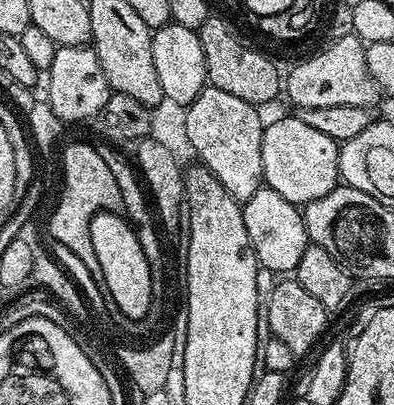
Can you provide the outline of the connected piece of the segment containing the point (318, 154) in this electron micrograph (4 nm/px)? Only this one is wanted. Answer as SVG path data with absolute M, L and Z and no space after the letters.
M299 117L277 119L261 133L264 186L275 189L287 201L304 205L319 197L327 197L331 189L339 186L338 143L331 137L311 129Z

